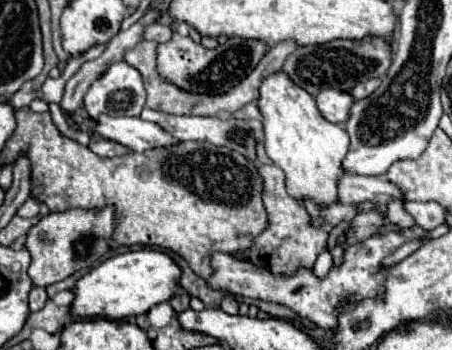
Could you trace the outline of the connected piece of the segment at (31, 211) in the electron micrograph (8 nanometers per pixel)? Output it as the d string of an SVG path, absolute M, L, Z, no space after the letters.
M29 197L29 199L21 205L21 209L17 211L17 215L19 215L19 217L35 217L35 215L39 215L39 211L41 211L41 203L39 203L37 199Z

